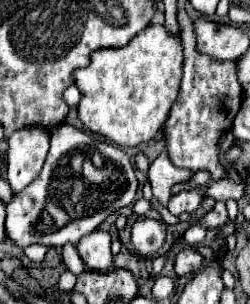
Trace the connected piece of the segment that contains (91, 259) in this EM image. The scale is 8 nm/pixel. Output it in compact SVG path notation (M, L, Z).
M95 230L83 236L77 244L77 252L89 270L105 272L111 266L111 236L107 232Z

